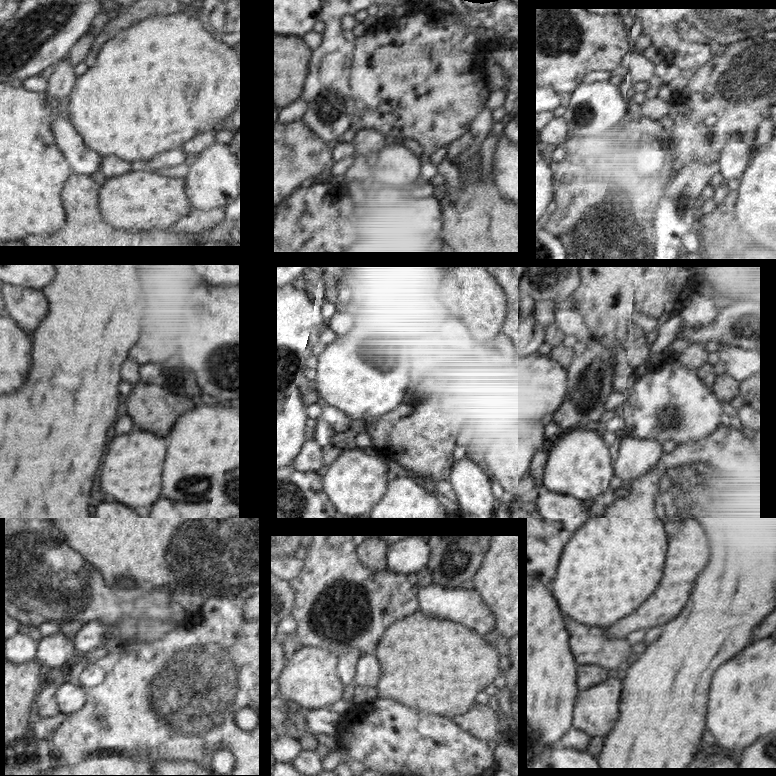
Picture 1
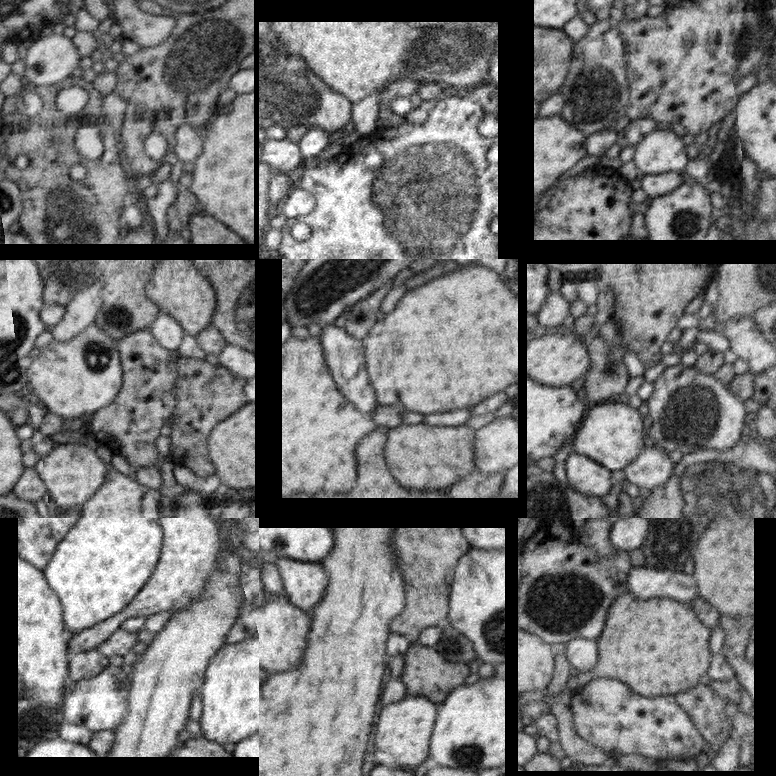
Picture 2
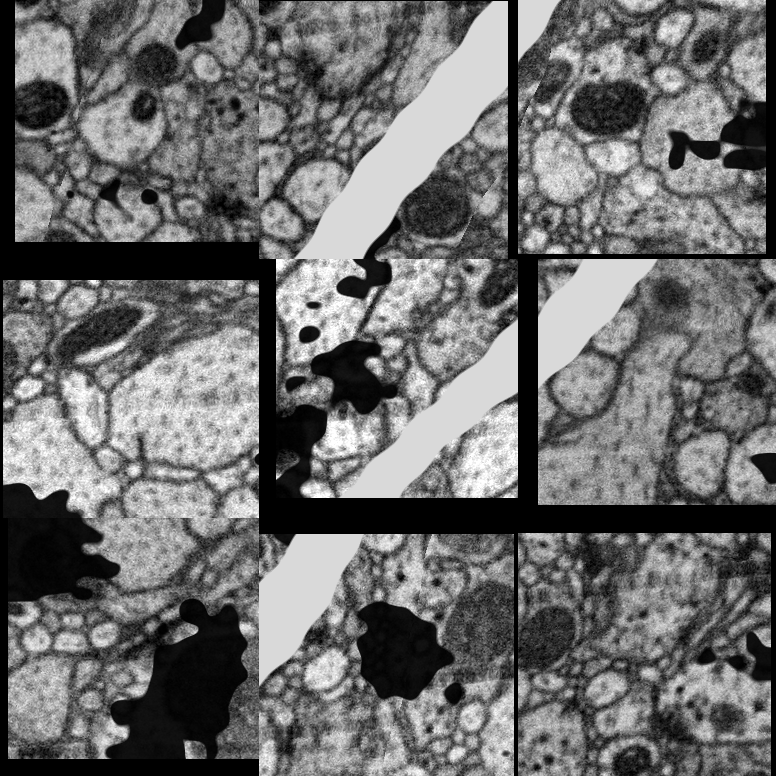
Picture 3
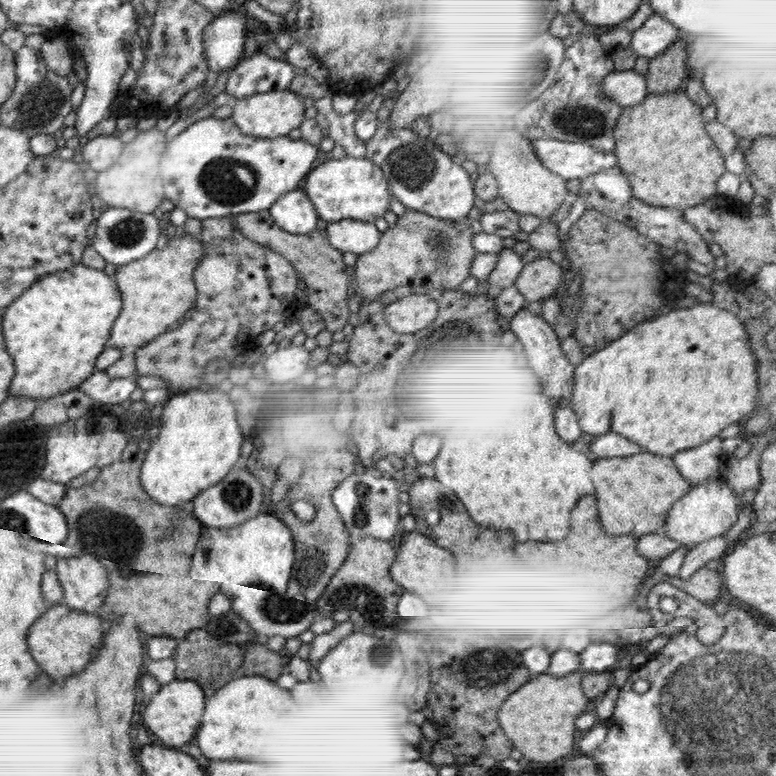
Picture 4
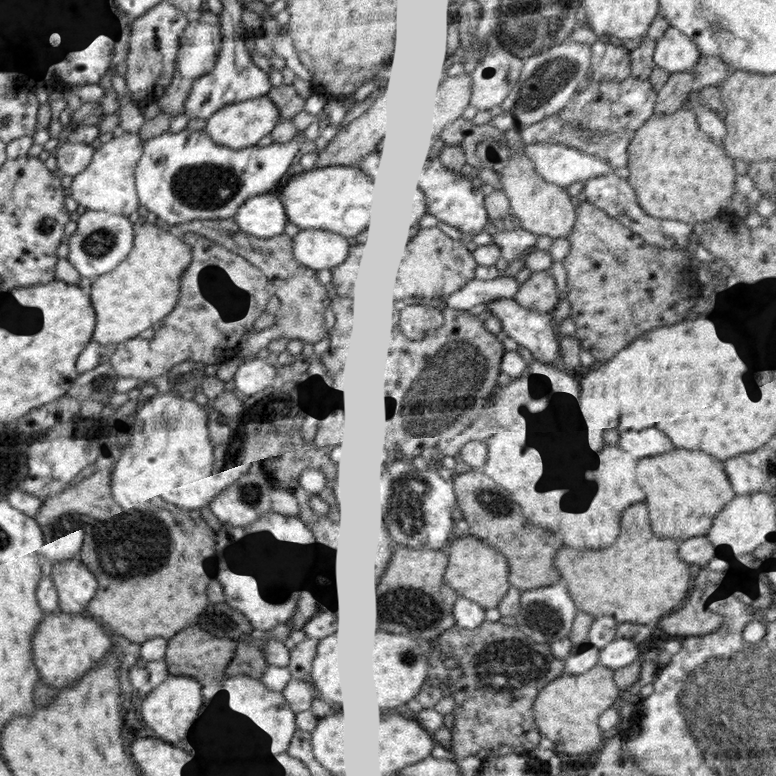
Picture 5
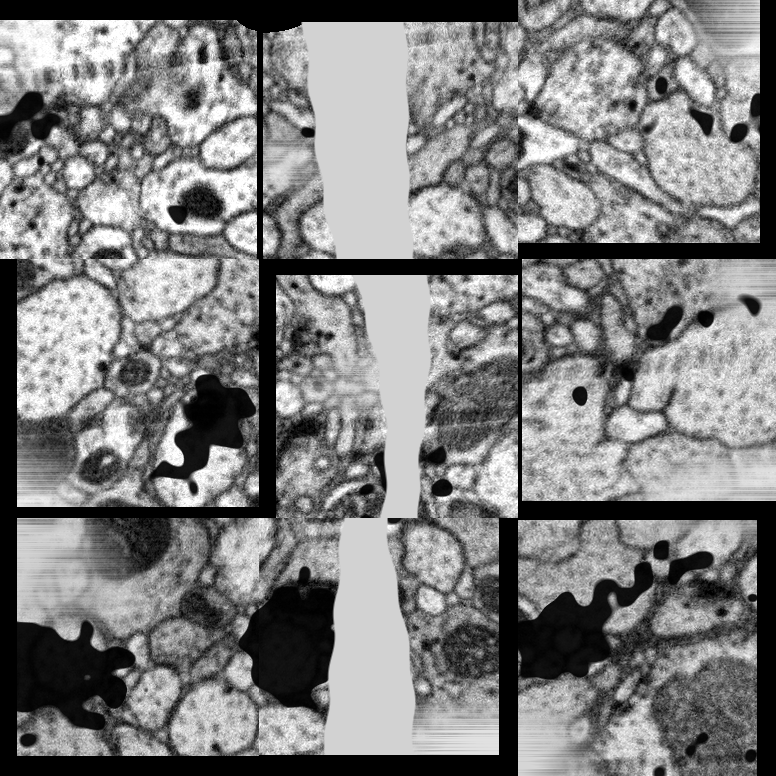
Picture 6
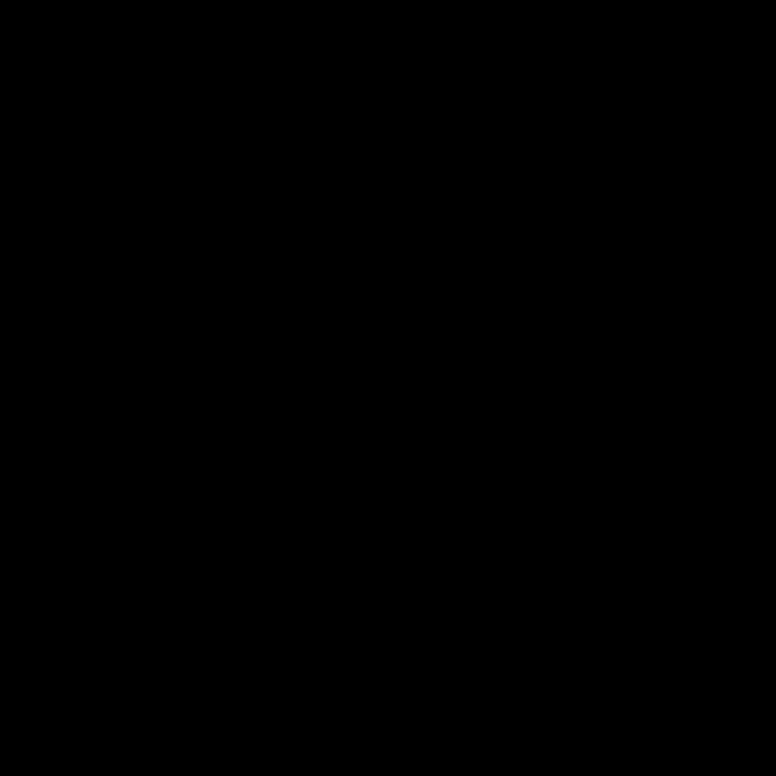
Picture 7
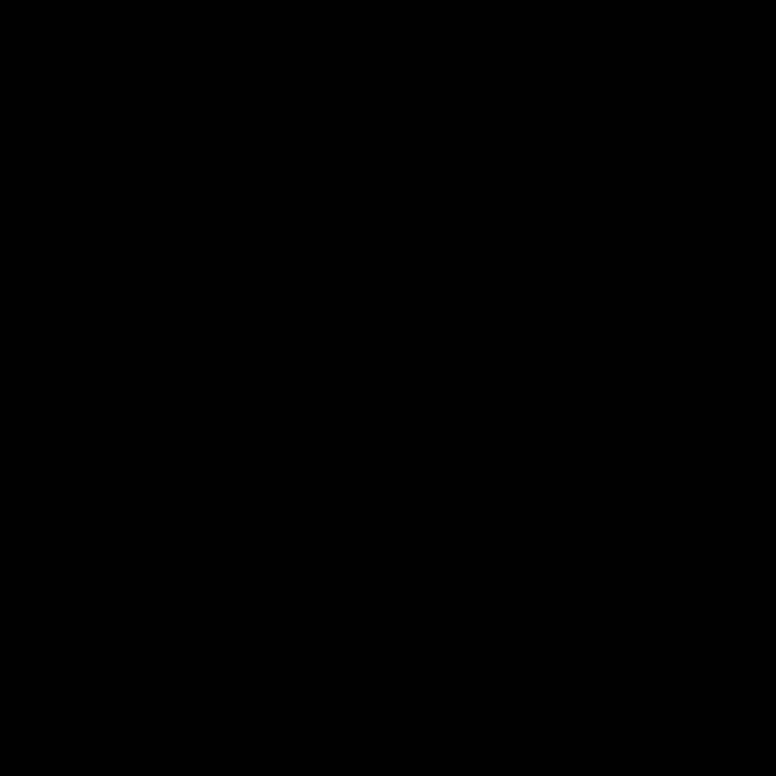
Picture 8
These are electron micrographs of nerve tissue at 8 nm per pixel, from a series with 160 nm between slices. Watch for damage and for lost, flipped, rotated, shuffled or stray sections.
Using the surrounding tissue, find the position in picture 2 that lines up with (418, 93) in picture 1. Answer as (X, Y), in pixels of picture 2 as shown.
(682, 81)

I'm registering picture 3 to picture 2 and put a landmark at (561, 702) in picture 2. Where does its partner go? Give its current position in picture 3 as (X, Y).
(604, 201)

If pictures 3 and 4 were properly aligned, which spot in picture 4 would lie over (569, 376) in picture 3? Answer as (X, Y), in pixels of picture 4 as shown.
(38, 619)

